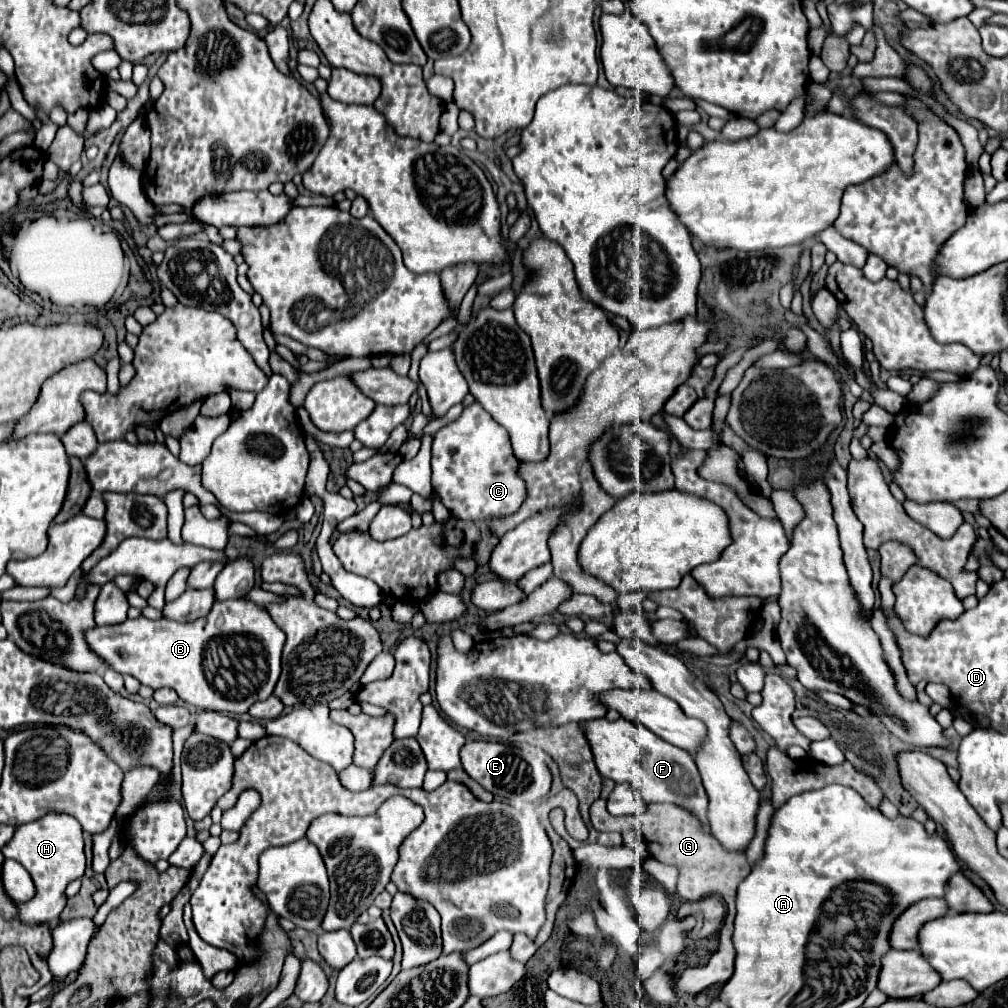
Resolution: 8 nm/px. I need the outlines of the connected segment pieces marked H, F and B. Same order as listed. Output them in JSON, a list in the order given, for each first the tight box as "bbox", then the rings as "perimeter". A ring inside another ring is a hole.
[{"bbox":[3,813,85,923],"perimeter":[[[47,813],[37,821],[19,825],[15,829],[13,839],[3,847],[3,855],[7,859],[17,859],[29,875],[33,877],[37,895],[27,901],[19,903],[19,917],[25,923],[53,923],[59,919],[59,913],[65,907],[65,887],[81,879],[85,873],[85,853],[83,853],[83,829],[75,817],[65,813]]]},{"bbox":[581,717,709,831],"perimeter":[[[619,717],[617,721],[587,721],[581,725],[581,729],[591,745],[601,777],[613,779],[615,783],[631,783],[647,803],[675,803],[695,813],[701,819],[705,831],[709,831],[707,795],[697,765],[687,751],[663,741],[643,725],[627,721],[623,717]]]},{"bbox":[87,599,285,713],"perimeter":[[[233,599],[233,601],[215,601],[207,617],[201,617],[189,623],[179,623],[171,619],[151,621],[147,617],[139,617],[139,619],[127,619],[125,623],[111,625],[111,627],[95,627],[87,631],[87,643],[115,671],[133,675],[135,679],[141,681],[141,685],[149,685],[153,689],[171,687],[177,691],[177,695],[185,703],[191,703],[199,709],[219,711],[219,713],[223,711],[225,713],[247,713],[255,701],[267,699],[273,693],[273,687],[281,673],[281,649],[285,643],[285,633],[273,623],[265,607],[249,603],[245,599]],[[233,635],[253,637],[261,641],[267,653],[265,679],[261,681],[255,693],[249,693],[243,699],[227,699],[221,693],[217,693],[207,683],[205,671],[203,671],[205,649],[209,647],[209,643],[215,639],[225,639]]]}]

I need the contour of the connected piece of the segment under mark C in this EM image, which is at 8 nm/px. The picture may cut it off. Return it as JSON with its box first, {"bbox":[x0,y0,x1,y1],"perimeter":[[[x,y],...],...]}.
{"bbox":[431,401,527,523],"perimeter":[[[477,401],[463,409],[463,417],[447,423],[435,433],[433,457],[431,457],[431,471],[433,471],[431,485],[433,491],[439,495],[441,503],[447,505],[453,517],[479,523],[483,519],[499,519],[517,513],[519,505],[523,505],[523,501],[527,499],[527,485],[519,477],[517,467],[519,467],[519,459],[511,449],[507,431]]]}

